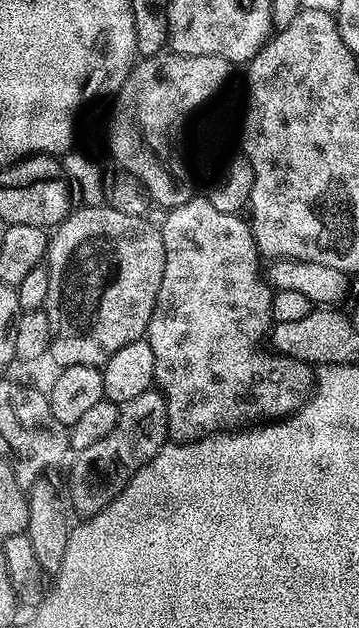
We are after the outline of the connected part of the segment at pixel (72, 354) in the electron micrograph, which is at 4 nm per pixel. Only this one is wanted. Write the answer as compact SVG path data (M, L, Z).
M110 204L89 205L86 207L76 208L68 213L65 220L60 225L54 226L47 243L47 256L45 264L47 274L49 275L49 295L45 299L43 309L49 319L51 328L51 347L49 350L50 360L56 361L56 366L64 365L106 365L107 360L121 347L129 347L129 343L144 340L149 319L153 315L153 307L157 303L157 291L161 291L161 275L165 275L165 243L163 234L158 224L150 225L146 216L138 217L137 215L124 215L121 211L112 209Z

